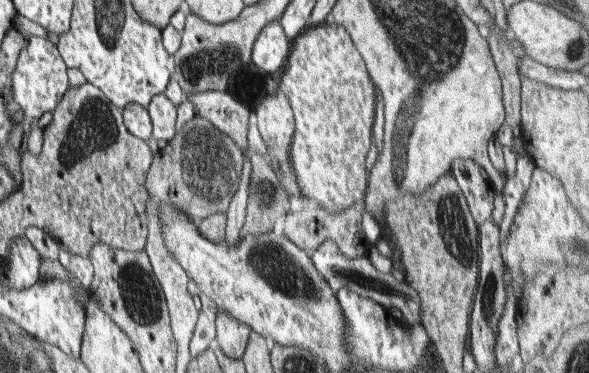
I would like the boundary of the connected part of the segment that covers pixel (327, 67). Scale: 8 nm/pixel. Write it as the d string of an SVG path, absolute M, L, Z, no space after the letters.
M326 21L306 27L291 42L279 84L294 113L295 129L290 143L290 165L297 177L300 193L307 204L316 203L328 213L343 211L355 202L363 202L369 172L365 159L371 149L372 127L376 118L376 85L347 32L342 25L328 24Z

